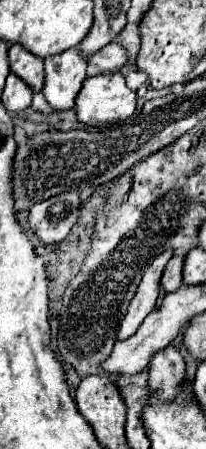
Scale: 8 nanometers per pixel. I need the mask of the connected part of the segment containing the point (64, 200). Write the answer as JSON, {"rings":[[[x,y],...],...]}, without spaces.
{"rings":[[[78,192],[58,194],[58,198],[34,204],[28,214],[30,230],[42,244],[58,244],[76,224],[78,206]]]}

